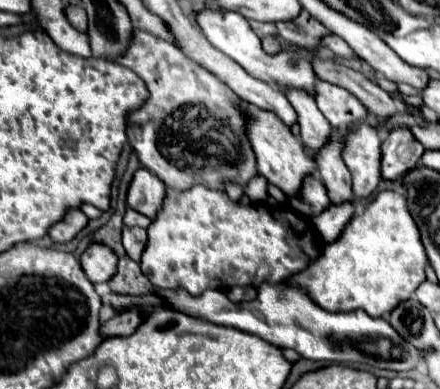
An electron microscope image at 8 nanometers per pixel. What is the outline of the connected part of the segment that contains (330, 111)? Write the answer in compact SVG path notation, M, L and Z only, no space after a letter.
M324 84L316 96L316 104L320 108L320 112L326 116L326 120L334 126L334 128L342 128L342 126L350 126L354 122L358 122L358 118L366 118L366 108L360 106L360 102L356 98L352 98L346 90L332 86L332 84Z

